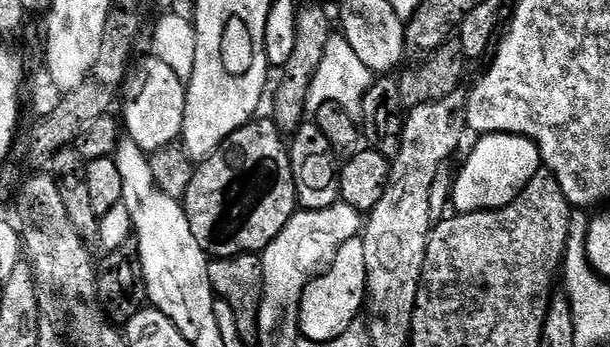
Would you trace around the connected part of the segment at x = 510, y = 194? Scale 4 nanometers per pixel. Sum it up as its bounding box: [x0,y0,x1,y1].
[450,134,543,214]

